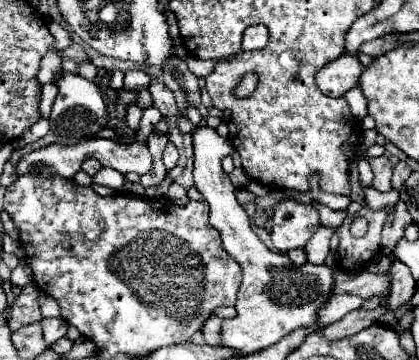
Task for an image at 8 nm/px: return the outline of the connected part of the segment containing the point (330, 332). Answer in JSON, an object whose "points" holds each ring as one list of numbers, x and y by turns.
{"points":[[387,303,379,305,375,311,355,309,355,311,347,313,347,315,345,315,341,321,337,321,337,323,333,323,333,325,329,325,329,327,321,329,319,333,321,333,323,337,327,337,329,341,337,341,337,339,351,337,351,335,359,333,361,329,365,329,365,327,371,327,373,323,381,321,381,317,383,317,383,313,385,313,387,309,389,309,389,305,387,305]]}

